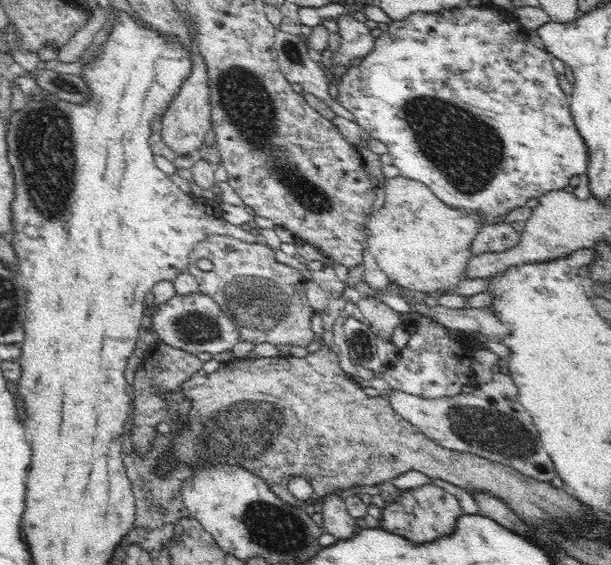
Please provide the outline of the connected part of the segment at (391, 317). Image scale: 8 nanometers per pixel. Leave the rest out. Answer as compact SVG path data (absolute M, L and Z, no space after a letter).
M366 297L356 303L361 313L378 332L378 336L390 339L396 328L403 327L404 322L400 315L380 299Z

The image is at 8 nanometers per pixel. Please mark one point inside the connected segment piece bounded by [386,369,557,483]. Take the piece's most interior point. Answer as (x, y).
(494, 426)

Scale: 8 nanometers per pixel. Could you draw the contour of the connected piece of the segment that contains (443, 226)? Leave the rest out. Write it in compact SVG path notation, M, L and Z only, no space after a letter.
M402 175L386 180L384 192L386 192L384 208L374 212L368 222L368 228L370 228L368 252L372 254L375 262L388 275L391 282L403 288L423 292L426 295L438 290L455 290L466 272L468 260L473 256L470 246L474 236L477 230L488 224L479 224L477 216L465 214L460 209L445 205L426 188L426 185Z

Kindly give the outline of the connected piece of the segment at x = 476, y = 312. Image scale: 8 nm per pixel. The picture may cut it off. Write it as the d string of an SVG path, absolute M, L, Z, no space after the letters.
M414 301L414 312L437 320L447 329L456 332L477 332L486 334L491 340L501 341L509 333L509 326L493 312L493 307L450 309L442 305L428 306L424 301Z

